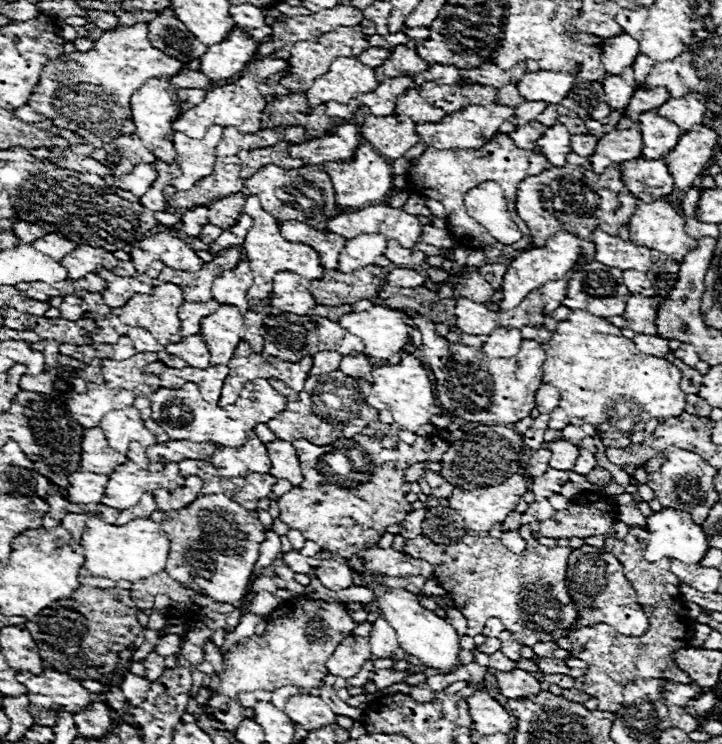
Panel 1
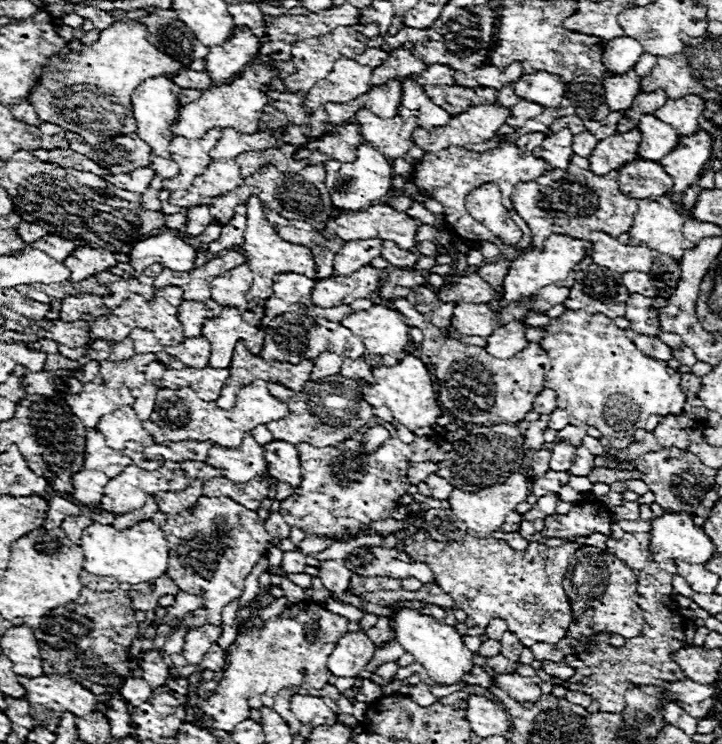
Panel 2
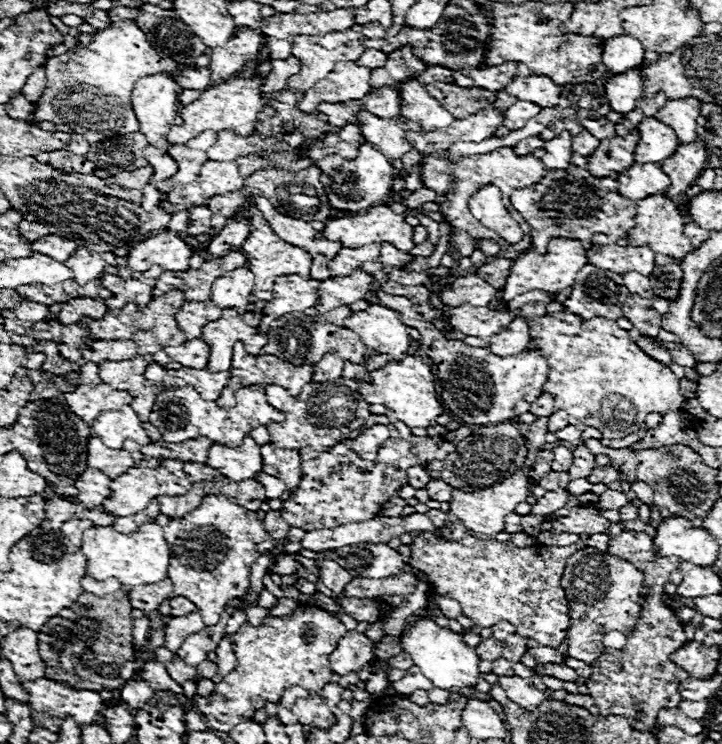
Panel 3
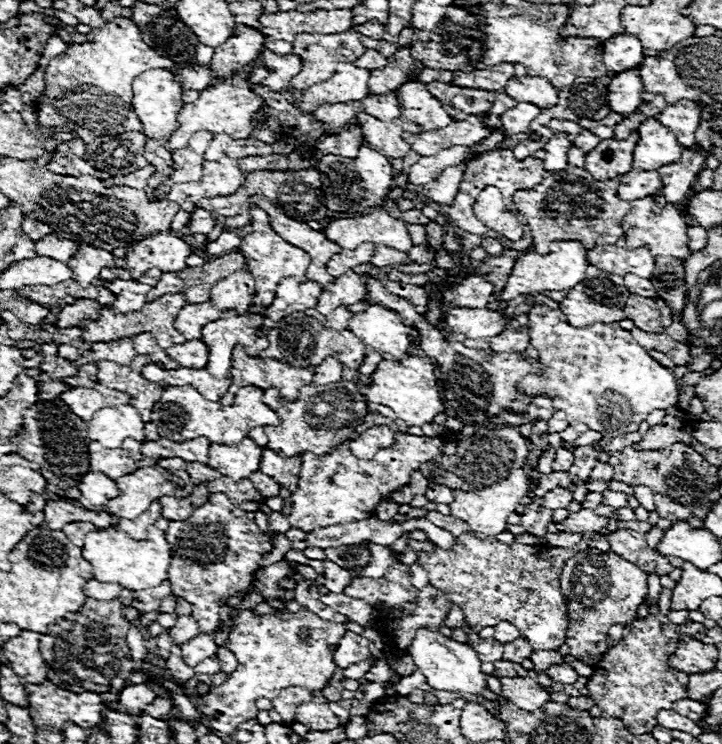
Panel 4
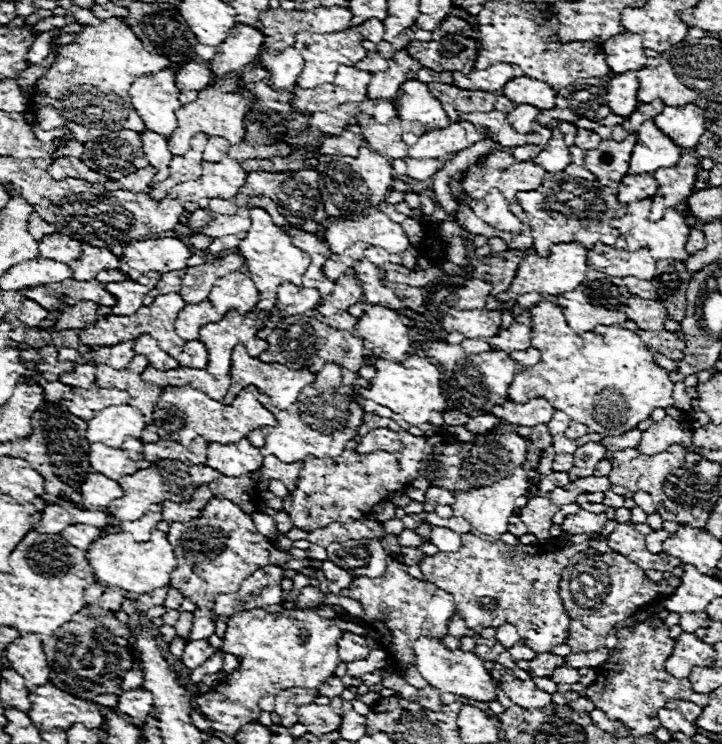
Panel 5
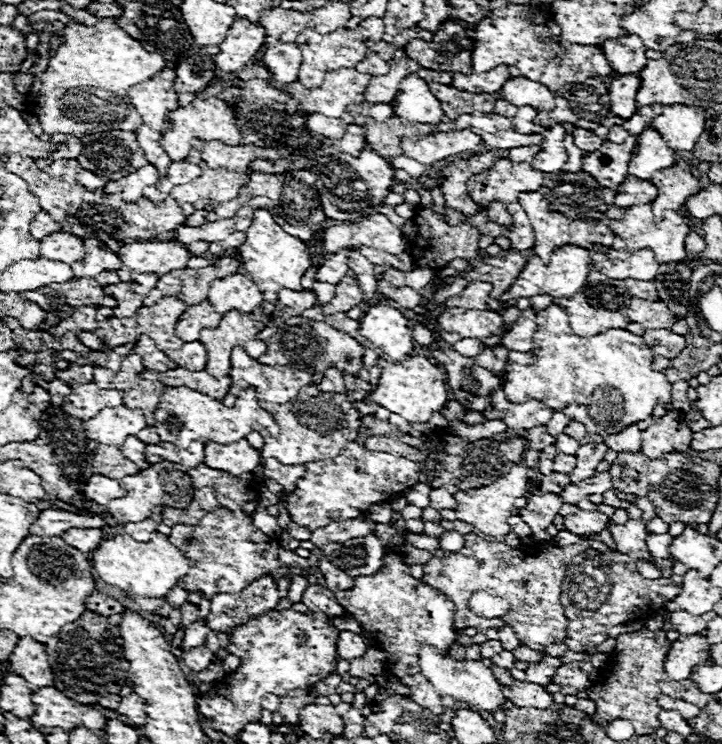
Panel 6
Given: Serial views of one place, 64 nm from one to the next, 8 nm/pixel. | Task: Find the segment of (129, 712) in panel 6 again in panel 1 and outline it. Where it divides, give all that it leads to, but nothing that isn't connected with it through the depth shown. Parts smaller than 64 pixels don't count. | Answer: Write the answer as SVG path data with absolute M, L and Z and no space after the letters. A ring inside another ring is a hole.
M126 672L126 676L122 678L122 684L120 684L120 690L124 692L126 700L132 706L140 706L146 700L146 694L150 690L150 682L146 678L142 678L142 676Z

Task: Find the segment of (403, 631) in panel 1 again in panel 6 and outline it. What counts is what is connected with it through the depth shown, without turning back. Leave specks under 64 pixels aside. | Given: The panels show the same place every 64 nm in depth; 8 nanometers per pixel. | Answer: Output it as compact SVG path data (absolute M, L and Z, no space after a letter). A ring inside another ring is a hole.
M424 646L420 650L420 672L432 682L434 690L440 696L452 696L470 706L478 706L490 714L494 714L498 708L504 708L506 702L506 696L502 692L504 686L496 680L492 670L486 668L482 662L470 662L470 660L458 662L452 656L442 656L438 654L438 650Z

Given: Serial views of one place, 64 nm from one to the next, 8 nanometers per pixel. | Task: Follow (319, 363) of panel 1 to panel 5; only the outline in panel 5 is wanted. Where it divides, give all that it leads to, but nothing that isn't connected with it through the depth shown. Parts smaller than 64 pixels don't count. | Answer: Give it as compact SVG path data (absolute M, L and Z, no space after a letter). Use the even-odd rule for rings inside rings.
M326 364L326 368L322 368L318 374L316 374L316 380L314 380L314 388L322 390L322 388L338 388L342 386L342 376L340 376L340 366L336 364Z

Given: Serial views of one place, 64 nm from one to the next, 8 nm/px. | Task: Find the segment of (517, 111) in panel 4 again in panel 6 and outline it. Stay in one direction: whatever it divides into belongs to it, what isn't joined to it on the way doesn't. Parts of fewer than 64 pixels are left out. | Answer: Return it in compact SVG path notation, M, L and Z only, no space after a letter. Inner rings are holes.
M530 106L528 108L518 108L518 114L512 118L512 124L514 124L514 130L518 134L532 134L534 132L534 118L536 118L536 110L532 110Z

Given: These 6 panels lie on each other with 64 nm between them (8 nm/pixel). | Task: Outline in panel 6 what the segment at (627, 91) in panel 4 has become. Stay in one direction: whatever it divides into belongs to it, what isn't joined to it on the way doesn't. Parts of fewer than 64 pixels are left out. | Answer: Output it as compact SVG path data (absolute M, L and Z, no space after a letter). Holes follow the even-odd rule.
M620 76L614 78L610 88L608 88L608 98L610 98L610 112L618 118L632 118L638 110L636 106L636 92L640 88L638 76Z

